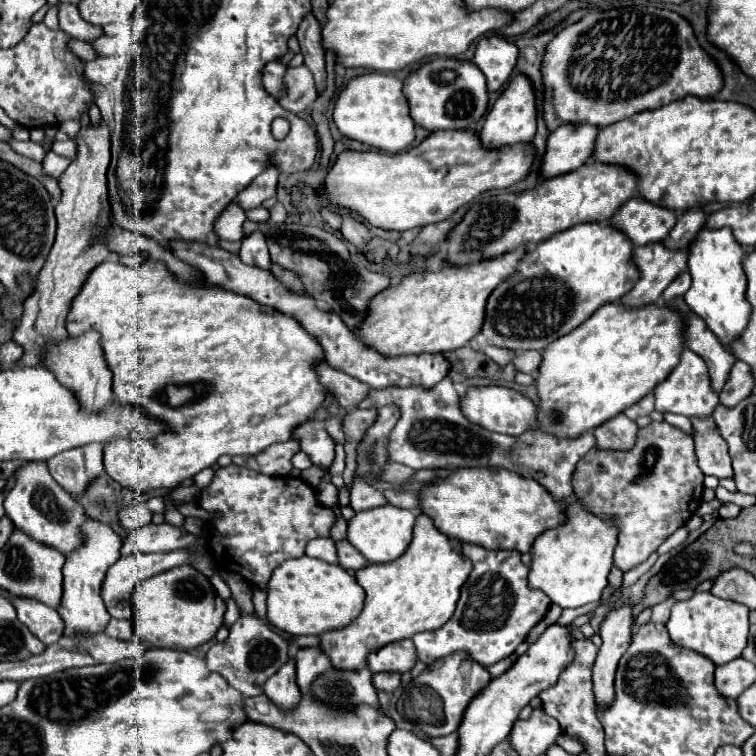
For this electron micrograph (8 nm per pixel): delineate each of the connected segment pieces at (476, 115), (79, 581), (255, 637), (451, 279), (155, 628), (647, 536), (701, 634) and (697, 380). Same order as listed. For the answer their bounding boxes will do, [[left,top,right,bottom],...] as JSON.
[[404,58,488,130],[58,520,122,636],[206,614,290,696],[358,246,526,356],[132,566,226,650],[572,420,704,572],[666,592,748,666],[654,348,718,418]]

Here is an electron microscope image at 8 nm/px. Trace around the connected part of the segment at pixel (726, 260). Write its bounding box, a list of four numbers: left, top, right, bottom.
[682,228,752,346]

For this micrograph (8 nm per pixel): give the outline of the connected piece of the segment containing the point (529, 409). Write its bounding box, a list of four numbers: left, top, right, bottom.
[462,386,536,436]

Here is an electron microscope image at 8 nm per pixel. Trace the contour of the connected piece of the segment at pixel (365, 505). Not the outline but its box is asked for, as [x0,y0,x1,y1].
[350,482,388,512]

